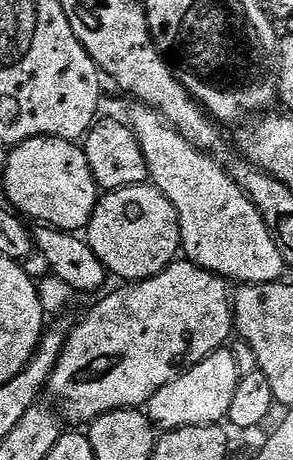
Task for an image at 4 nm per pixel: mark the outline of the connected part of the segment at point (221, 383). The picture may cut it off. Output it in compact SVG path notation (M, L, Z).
M222 348L201 362L193 362L184 372L171 379L147 403L147 413L158 431L168 432L184 426L215 426L229 417L231 399L241 379L232 349Z

